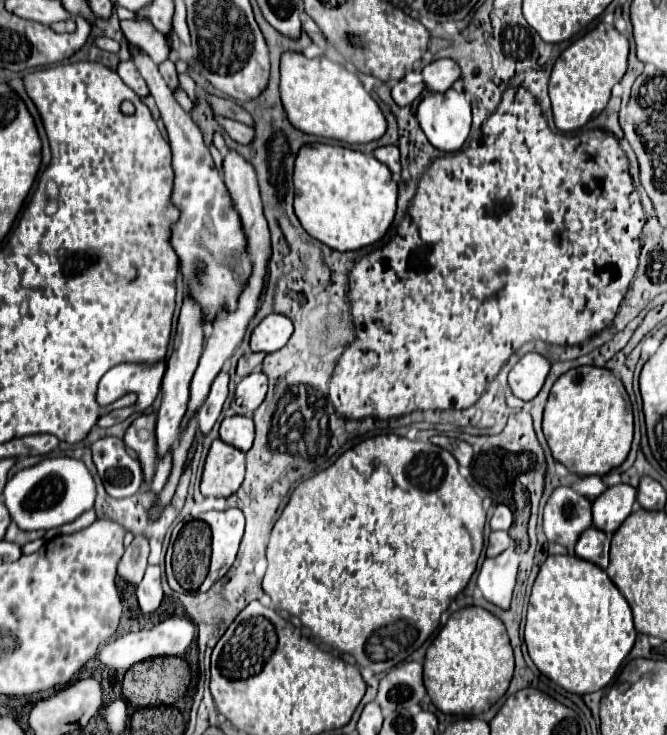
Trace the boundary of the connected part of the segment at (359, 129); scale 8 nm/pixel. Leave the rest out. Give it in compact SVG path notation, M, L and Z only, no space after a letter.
M284 53L280 61L280 95L290 123L308 135L338 139L356 145L356 143L370 143L380 139L388 127L382 109L372 99L372 95L364 89L358 75L354 75L344 65L338 65L326 57L306 59L302 53Z

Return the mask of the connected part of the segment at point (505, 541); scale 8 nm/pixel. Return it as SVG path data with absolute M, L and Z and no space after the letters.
M492 531L492 533L490 533L490 539L488 539L486 555L488 555L488 557L500 555L508 545L510 545L510 535L508 535L506 531Z

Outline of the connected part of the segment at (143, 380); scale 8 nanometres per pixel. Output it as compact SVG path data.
M158 361L154 365L146 365L146 363L120 363L116 367L112 367L98 385L98 403L100 405L108 405L110 401L116 401L118 397L126 395L126 393L136 393L137 407L140 413L152 405L152 401L156 399L156 395L160 391L160 381L164 377L166 371L166 363Z

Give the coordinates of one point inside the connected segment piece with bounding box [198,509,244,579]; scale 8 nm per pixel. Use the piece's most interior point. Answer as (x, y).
(227, 527)

